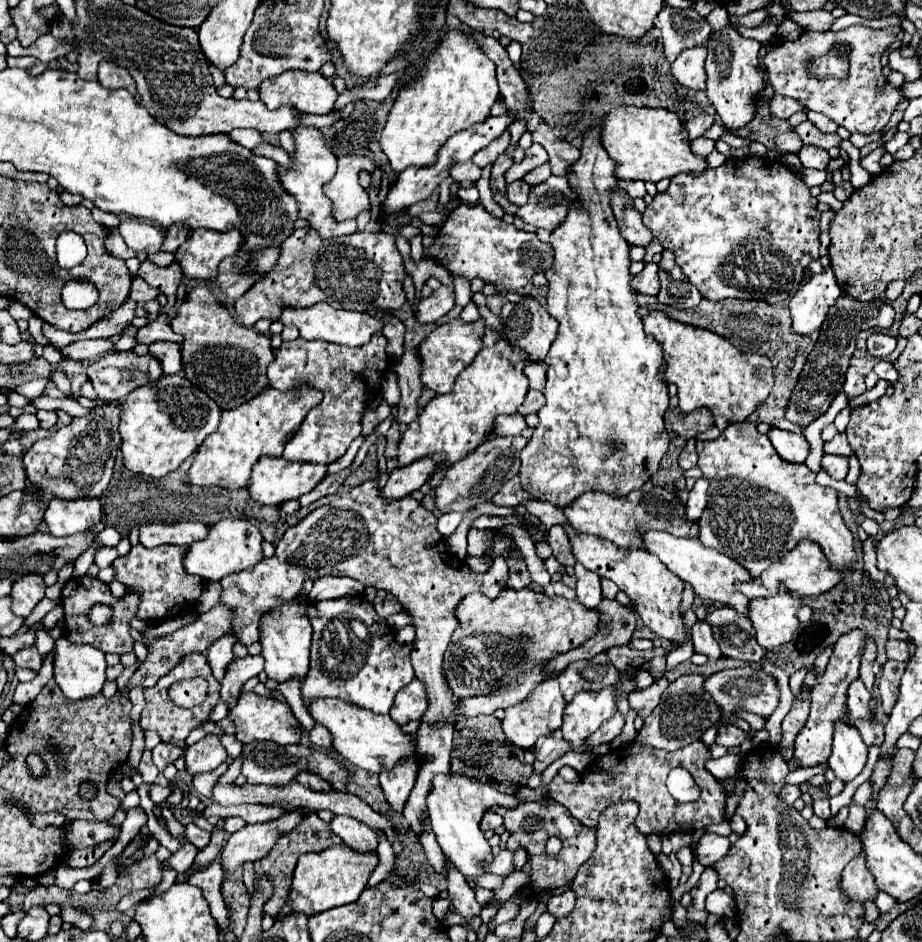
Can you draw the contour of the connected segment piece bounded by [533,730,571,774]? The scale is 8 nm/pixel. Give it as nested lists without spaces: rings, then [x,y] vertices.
[[[553,732],[549,736],[543,736],[537,740],[533,752],[535,752],[535,764],[533,764],[533,772],[535,774],[541,774],[551,762],[555,762],[557,758],[561,758],[563,754],[567,754],[571,748],[569,748],[569,742],[563,740],[561,732]]]

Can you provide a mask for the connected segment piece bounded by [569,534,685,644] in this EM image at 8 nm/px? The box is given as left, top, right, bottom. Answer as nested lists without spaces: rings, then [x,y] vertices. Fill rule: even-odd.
[[[573,534],[569,536],[569,542],[571,542],[571,552],[579,564],[599,574],[601,578],[613,580],[619,586],[619,590],[631,598],[635,612],[649,630],[653,630],[657,636],[665,640],[675,640],[679,644],[685,640],[685,620],[681,614],[683,582],[663,562],[659,562],[647,550],[621,548],[593,534]]]

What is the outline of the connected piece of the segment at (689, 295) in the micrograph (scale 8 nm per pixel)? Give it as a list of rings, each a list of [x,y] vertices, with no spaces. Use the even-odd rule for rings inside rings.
[[[663,250],[659,262],[659,278],[661,278],[661,292],[657,300],[661,304],[673,306],[677,310],[695,308],[701,302],[699,290],[685,278],[681,268],[675,264],[675,256],[671,250]]]

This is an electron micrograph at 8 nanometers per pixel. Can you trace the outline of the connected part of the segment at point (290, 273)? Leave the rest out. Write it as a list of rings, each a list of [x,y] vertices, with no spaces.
[[[301,228],[285,238],[275,270],[235,302],[235,312],[245,326],[253,326],[261,318],[277,320],[281,306],[305,308],[317,302],[329,302],[341,310],[355,312],[391,312],[399,310],[407,300],[403,278],[403,258],[395,248],[393,234],[355,232],[321,240],[313,228]]]

